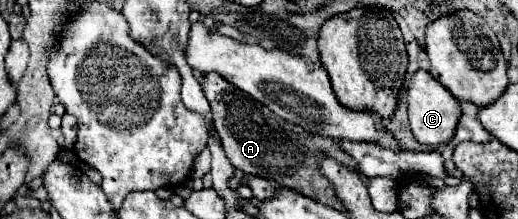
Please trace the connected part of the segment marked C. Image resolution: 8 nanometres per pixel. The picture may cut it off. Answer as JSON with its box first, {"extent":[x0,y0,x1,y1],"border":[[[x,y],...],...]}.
{"extent":[407,70,461,146],"border":[[[419,70],[413,76],[413,80],[409,82],[407,94],[409,94],[407,96],[407,102],[409,102],[409,122],[411,122],[411,130],[413,130],[415,138],[421,144],[427,144],[427,146],[447,144],[453,138],[457,122],[459,122],[459,116],[461,116],[461,106],[453,98],[453,94],[449,94],[447,88],[441,82],[437,82],[425,70]]]}

